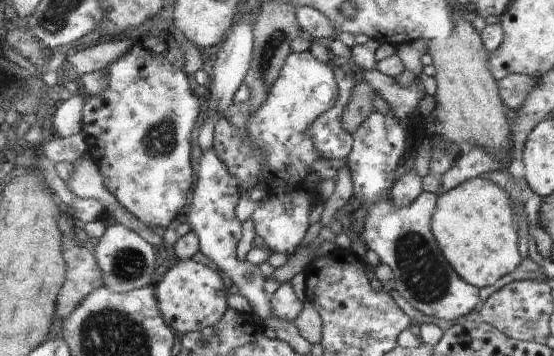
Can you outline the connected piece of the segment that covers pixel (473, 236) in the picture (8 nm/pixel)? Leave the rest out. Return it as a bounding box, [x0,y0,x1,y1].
[431,177,522,288]

